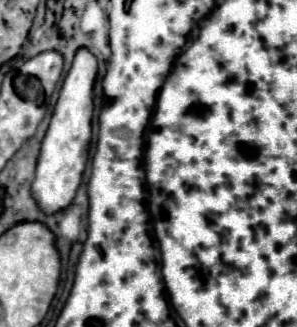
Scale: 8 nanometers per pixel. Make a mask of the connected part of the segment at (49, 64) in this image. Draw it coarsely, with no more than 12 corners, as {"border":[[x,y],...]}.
{"border":[[41,52],[19,72],[41,80],[51,96],[63,70],[59,52]]}

